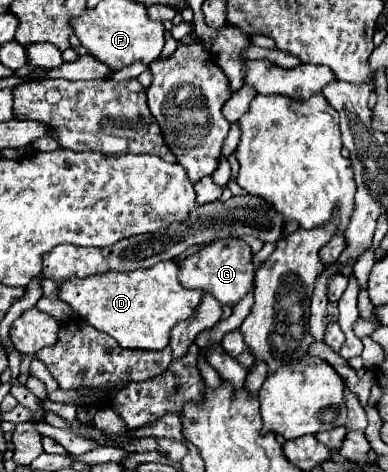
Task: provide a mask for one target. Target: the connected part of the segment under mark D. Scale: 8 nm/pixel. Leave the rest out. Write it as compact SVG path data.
M173 261L157 263L149 269L135 269L129 273L103 273L85 279L69 279L59 287L59 299L69 303L89 325L111 335L121 347L161 351L169 345L169 333L175 323L193 317L203 293L197 289L185 289L179 283L179 265Z

